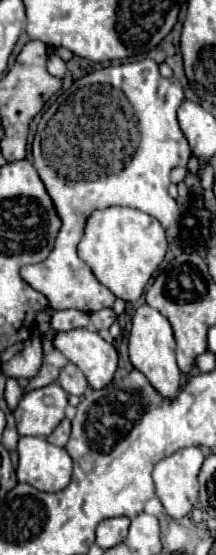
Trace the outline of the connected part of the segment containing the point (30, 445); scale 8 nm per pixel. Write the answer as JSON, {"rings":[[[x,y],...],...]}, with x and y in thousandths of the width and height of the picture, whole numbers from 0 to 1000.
{"rings":[[[199,787],[88,791],[79,863],[181,885],[282,885],[329,863],[329,823]]]}

